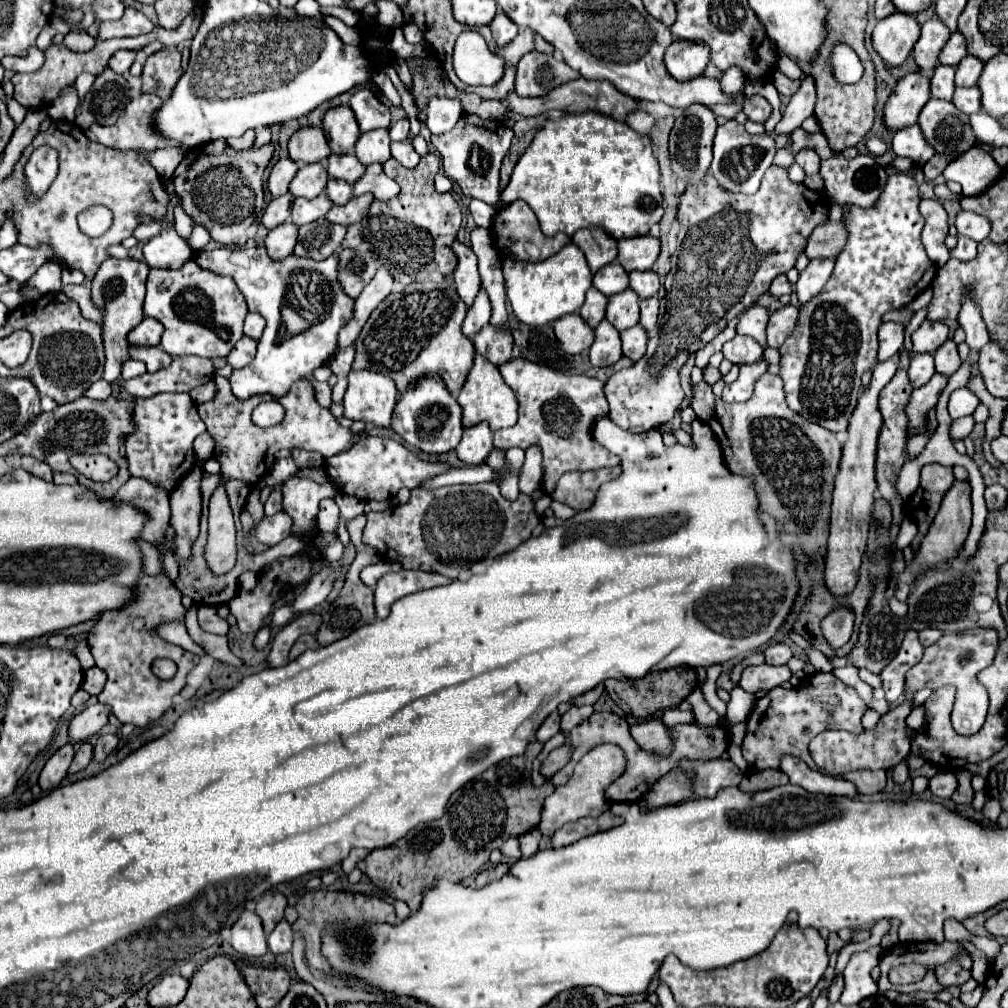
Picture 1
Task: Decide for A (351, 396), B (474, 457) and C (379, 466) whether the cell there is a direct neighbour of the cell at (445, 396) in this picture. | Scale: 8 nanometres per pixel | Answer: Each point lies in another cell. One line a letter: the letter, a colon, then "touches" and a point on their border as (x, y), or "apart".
A: touches (393, 409)
B: touches (460, 438)
C: touches (405, 444)

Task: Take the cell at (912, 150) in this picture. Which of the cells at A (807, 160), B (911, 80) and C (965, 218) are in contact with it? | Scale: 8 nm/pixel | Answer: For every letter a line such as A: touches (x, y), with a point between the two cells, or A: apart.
A: apart
B: touches (906, 126)
C: apart

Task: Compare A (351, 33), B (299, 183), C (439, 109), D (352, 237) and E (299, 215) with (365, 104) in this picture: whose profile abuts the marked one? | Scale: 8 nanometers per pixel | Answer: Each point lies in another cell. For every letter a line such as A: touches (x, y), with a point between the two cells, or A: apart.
A: apart
B: apart
C: apart
D: apart
E: apart

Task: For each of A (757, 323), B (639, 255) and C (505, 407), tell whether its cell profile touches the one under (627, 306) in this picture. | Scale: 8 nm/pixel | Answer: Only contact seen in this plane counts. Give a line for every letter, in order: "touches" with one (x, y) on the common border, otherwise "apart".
A: apart
B: apart
C: apart

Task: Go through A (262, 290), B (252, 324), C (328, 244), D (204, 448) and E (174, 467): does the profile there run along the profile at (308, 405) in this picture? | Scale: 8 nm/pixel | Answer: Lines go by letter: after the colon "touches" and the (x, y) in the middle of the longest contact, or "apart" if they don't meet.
A: touches (247, 397)
B: apart
C: apart
D: touches (214, 441)
E: touches (200, 418)

